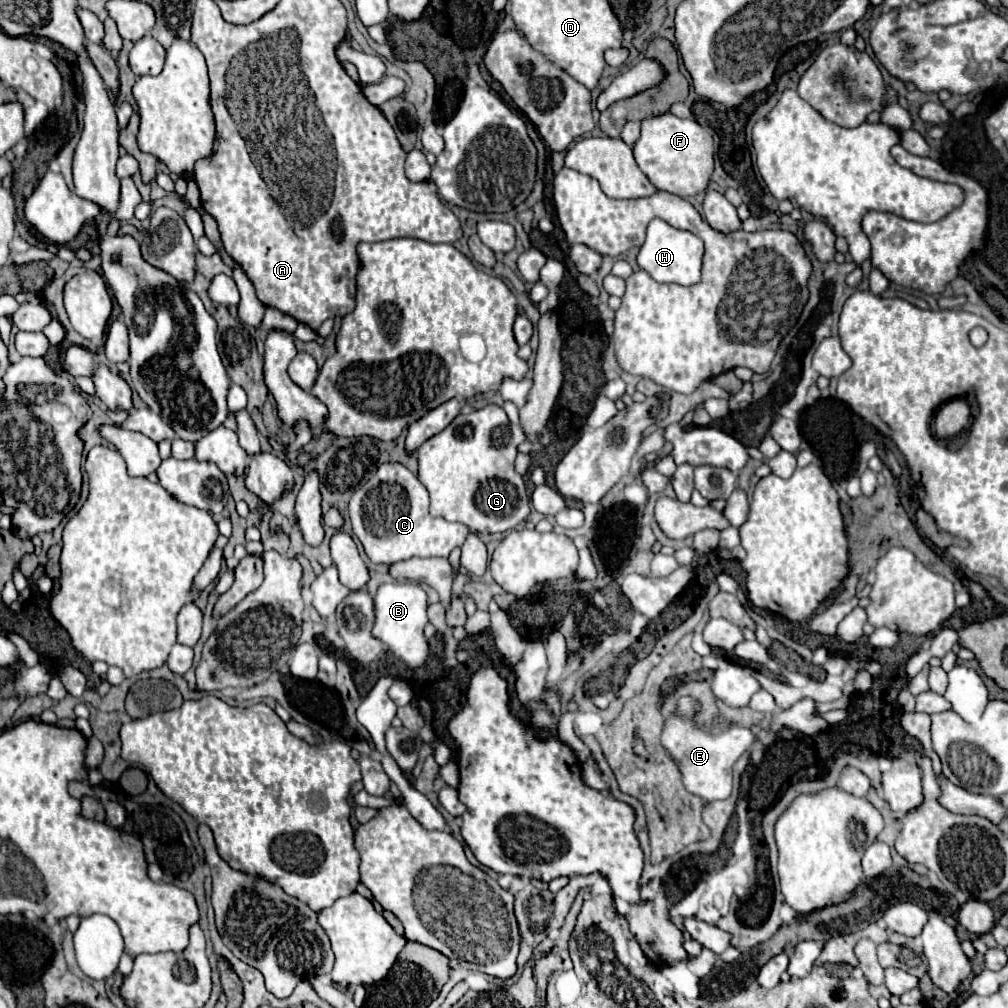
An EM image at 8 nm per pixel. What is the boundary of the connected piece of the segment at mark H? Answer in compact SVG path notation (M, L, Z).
M653 220L647 226L647 238L637 254L637 264L645 272L649 272L657 282L677 282L683 286L691 286L701 280L703 252L703 240L699 240L699 236L695 236L693 232L673 228L663 220Z

